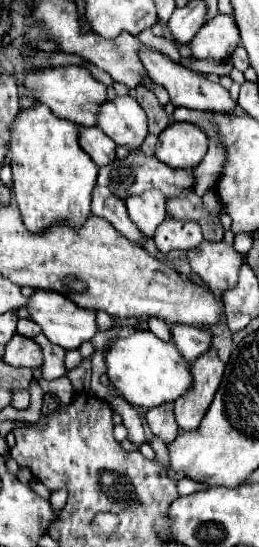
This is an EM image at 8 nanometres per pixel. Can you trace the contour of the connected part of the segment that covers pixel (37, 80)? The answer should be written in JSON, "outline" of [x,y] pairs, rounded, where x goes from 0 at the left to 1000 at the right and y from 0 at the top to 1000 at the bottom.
{"outline":[[[232,121],[232,124],[170,124],[170,128],[108,128],[93,135],[93,165],[131,179],[139,190],[178,190],[208,212],[317,227],[363,230],[371,223],[371,194],[409,183],[409,157],[378,154],[355,135],[317,121]]]}

